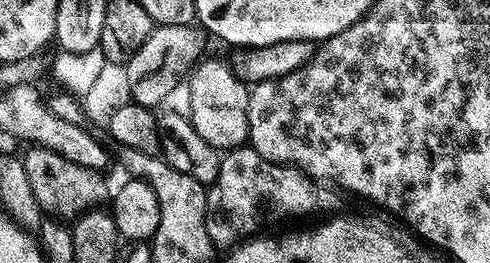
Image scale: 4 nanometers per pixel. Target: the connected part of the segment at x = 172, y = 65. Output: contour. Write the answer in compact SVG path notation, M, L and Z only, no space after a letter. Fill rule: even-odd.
M196 24L157 25L151 35L147 35L143 47L139 47L139 51L135 51L135 55L124 64L132 104L157 107L160 101L167 100L176 91L177 84L188 78L190 69L204 54L201 52L205 49L205 40L205 30Z

